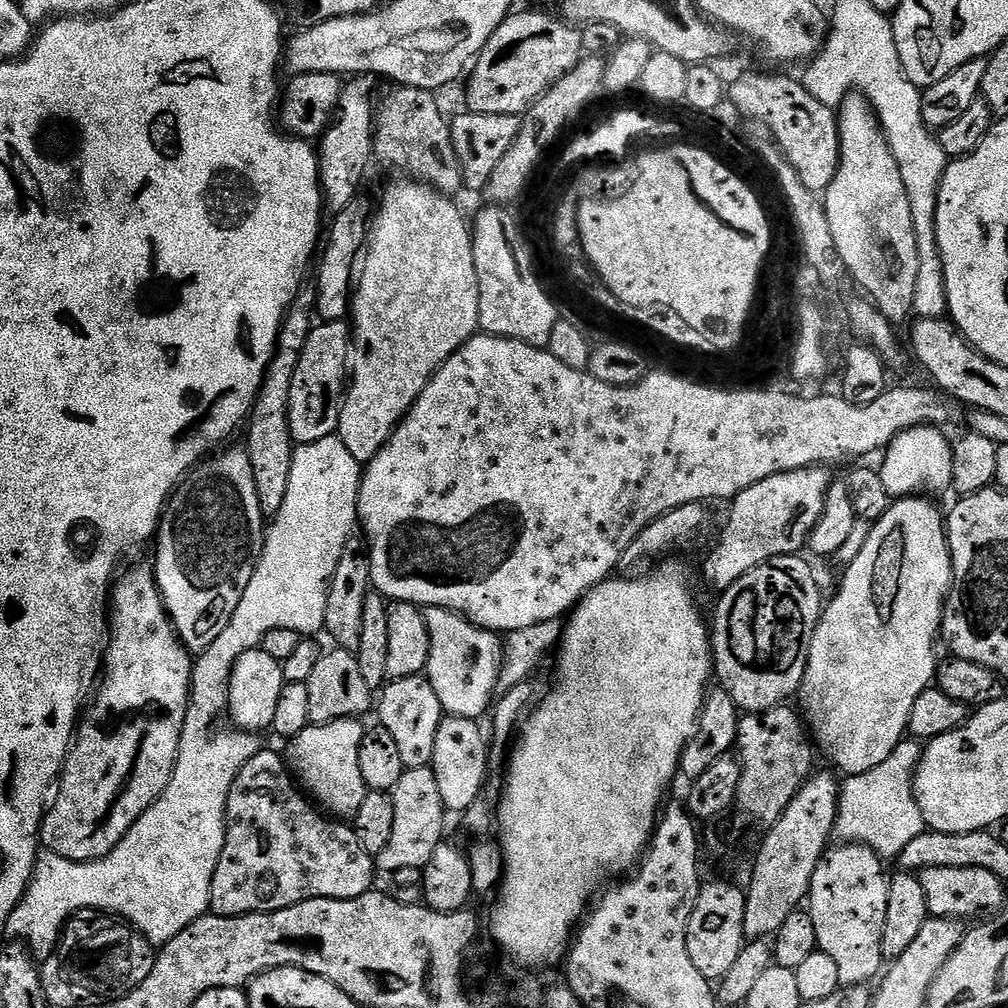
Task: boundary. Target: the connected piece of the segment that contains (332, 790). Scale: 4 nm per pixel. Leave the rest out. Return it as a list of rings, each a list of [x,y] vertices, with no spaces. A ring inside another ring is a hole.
[[[356,718],[313,724],[287,745],[286,763],[293,777],[321,809],[336,818],[355,816],[358,806],[362,806],[362,798],[366,798],[370,791],[362,778],[362,769],[358,766],[358,754],[366,731],[365,725],[360,724],[363,723]]]

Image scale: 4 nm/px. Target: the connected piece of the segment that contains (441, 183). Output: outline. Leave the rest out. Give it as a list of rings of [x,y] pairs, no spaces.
[[[403,86],[389,87],[384,101],[378,104],[378,119],[376,122],[376,139],[374,152],[386,163],[396,164],[401,173],[415,178],[419,183],[435,188],[445,194],[456,194],[459,188],[465,187],[462,166],[458,154],[454,150],[452,125],[449,117],[444,117],[436,92],[427,92],[421,88],[406,88]]]

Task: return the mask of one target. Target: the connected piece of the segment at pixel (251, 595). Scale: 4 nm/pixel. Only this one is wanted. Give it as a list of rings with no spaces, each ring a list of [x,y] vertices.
[[[339,435],[322,438],[322,442],[296,444],[293,447],[292,469],[290,470],[290,483],[286,486],[286,498],[282,498],[282,510],[278,510],[278,514],[271,517],[270,523],[267,525],[264,534],[264,549],[260,555],[258,566],[254,570],[254,578],[250,578],[250,586],[246,586],[246,594],[242,598],[242,602],[238,602],[238,610],[234,610],[234,618],[230,618],[230,626],[226,626],[226,630],[222,630],[222,634],[218,634],[218,638],[214,638],[214,642],[210,642],[210,646],[205,652],[199,653],[195,657],[192,665],[192,690],[186,712],[186,722],[182,726],[182,738],[178,746],[178,758],[174,766],[174,774],[170,778],[166,790],[144,811],[142,818],[138,818],[138,822],[134,822],[134,826],[130,826],[130,830],[124,835],[122,842],[118,842],[118,846],[114,846],[114,850],[110,850],[110,854],[106,854],[101,860],[71,860],[70,858],[62,858],[51,850],[41,851],[37,855],[36,865],[32,871],[32,877],[28,883],[26,894],[18,902],[14,914],[10,914],[7,935],[13,941],[23,942],[32,949],[37,957],[47,958],[53,952],[57,951],[58,945],[61,943],[61,941],[59,942],[60,931],[63,930],[64,923],[75,912],[80,912],[83,908],[101,908],[104,912],[117,912],[122,919],[129,920],[132,923],[129,925],[135,931],[139,932],[140,935],[145,936],[153,946],[163,946],[174,938],[178,938],[178,934],[182,934],[182,930],[186,930],[186,926],[190,926],[200,916],[205,915],[209,911],[212,902],[212,879],[214,878],[214,870],[218,866],[220,855],[224,849],[224,833],[226,831],[226,813],[228,810],[230,786],[234,786],[236,775],[240,772],[240,768],[246,766],[246,762],[250,762],[250,758],[254,758],[254,754],[258,754],[262,750],[262,744],[260,744],[261,737],[259,735],[251,732],[241,732],[235,726],[223,728],[220,725],[220,719],[225,719],[228,710],[228,683],[232,677],[232,671],[236,665],[236,660],[242,658],[242,654],[259,648],[262,638],[266,638],[266,634],[270,634],[270,630],[293,628],[294,631],[300,633],[301,637],[312,638],[317,635],[315,633],[316,631],[319,633],[323,629],[324,619],[326,618],[326,598],[330,590],[330,582],[334,578],[334,570],[338,570],[338,562],[346,554],[347,548],[344,547],[347,546],[348,539],[352,536],[352,527],[355,529],[358,524],[361,475],[362,465],[354,458],[354,454],[350,454],[350,450],[346,450],[346,446],[340,441]]]

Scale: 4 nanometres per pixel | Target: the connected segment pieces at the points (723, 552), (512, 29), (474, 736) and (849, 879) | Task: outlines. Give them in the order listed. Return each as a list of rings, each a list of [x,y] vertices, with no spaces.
[[[817,466],[774,474],[732,497],[720,542],[704,560],[704,580],[714,593],[724,593],[743,575],[771,559],[795,556],[807,549],[810,534],[824,513],[828,488],[834,483],[828,472],[827,467]]]
[[[513,11],[500,23],[470,68],[467,107],[478,114],[523,117],[585,55],[581,29],[559,15]]]
[[[445,714],[440,719],[438,735],[434,738],[434,758],[430,767],[434,770],[438,791],[442,793],[442,802],[449,813],[467,813],[468,808],[474,806],[474,802],[484,791],[484,785],[489,783],[490,740],[485,729],[483,732],[480,726],[470,718]]]
[[[846,843],[836,847],[840,848],[833,847],[824,853],[814,870],[806,911],[814,918],[819,951],[830,954],[838,966],[841,985],[867,985],[868,980],[875,981],[881,975],[886,964],[882,954],[882,930],[886,926],[890,876],[884,873],[885,861],[873,848]]]

